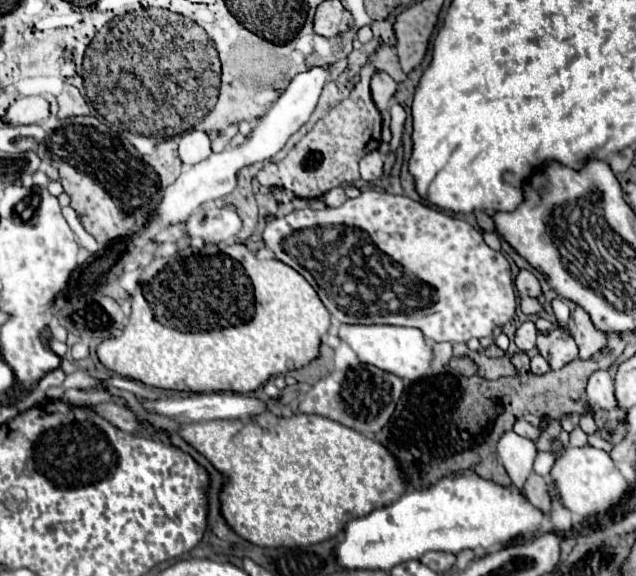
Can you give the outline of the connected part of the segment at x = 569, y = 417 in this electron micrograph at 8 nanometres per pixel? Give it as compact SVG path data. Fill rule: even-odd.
M579 412L565 414L565 416L563 416L563 420L561 420L561 426L563 426L563 430L567 430L567 432L573 432L575 428L579 428L579 420L581 420L583 416L591 416L591 414L589 414L589 412L587 412L587 414L579 414Z

